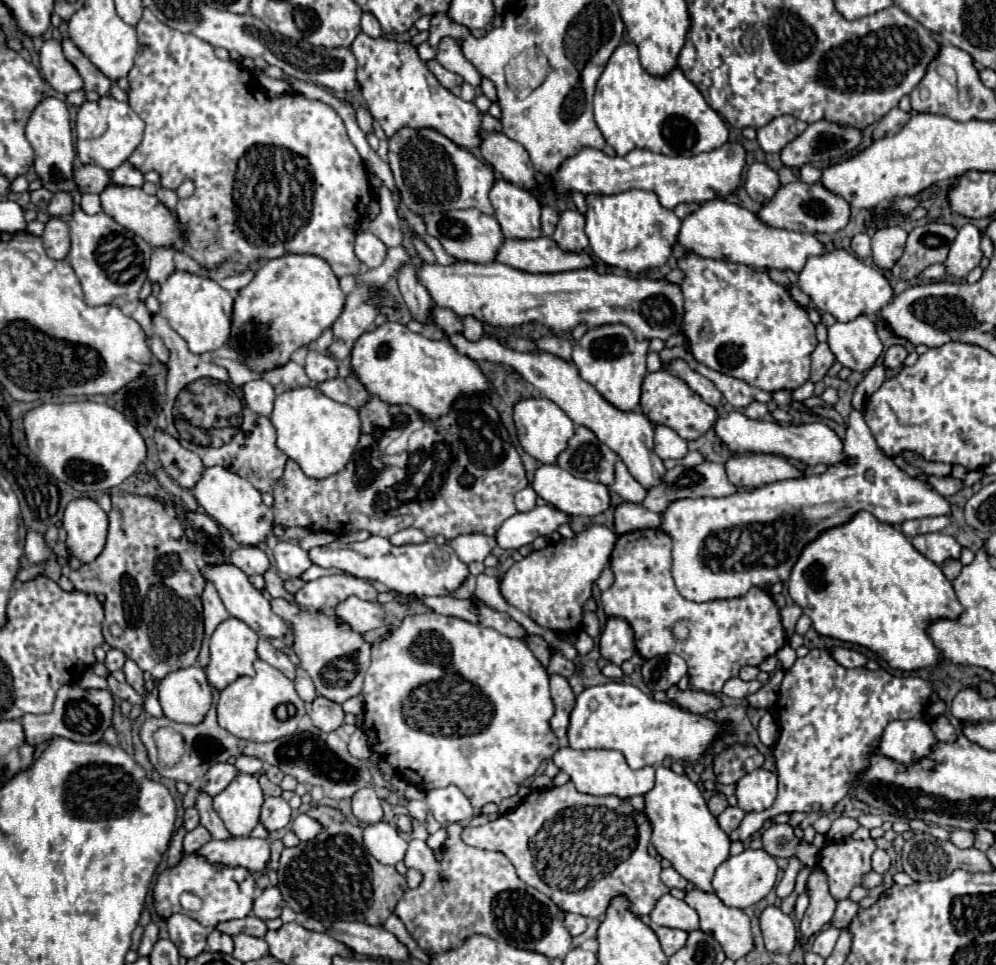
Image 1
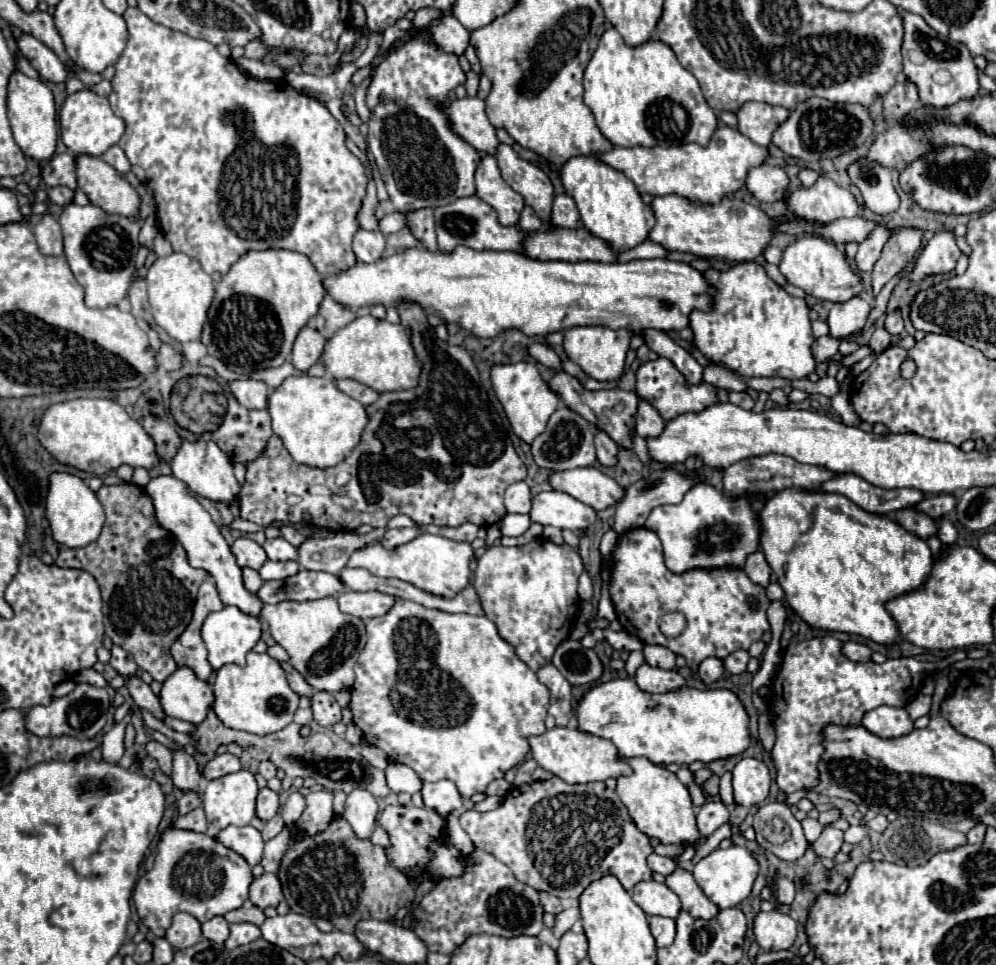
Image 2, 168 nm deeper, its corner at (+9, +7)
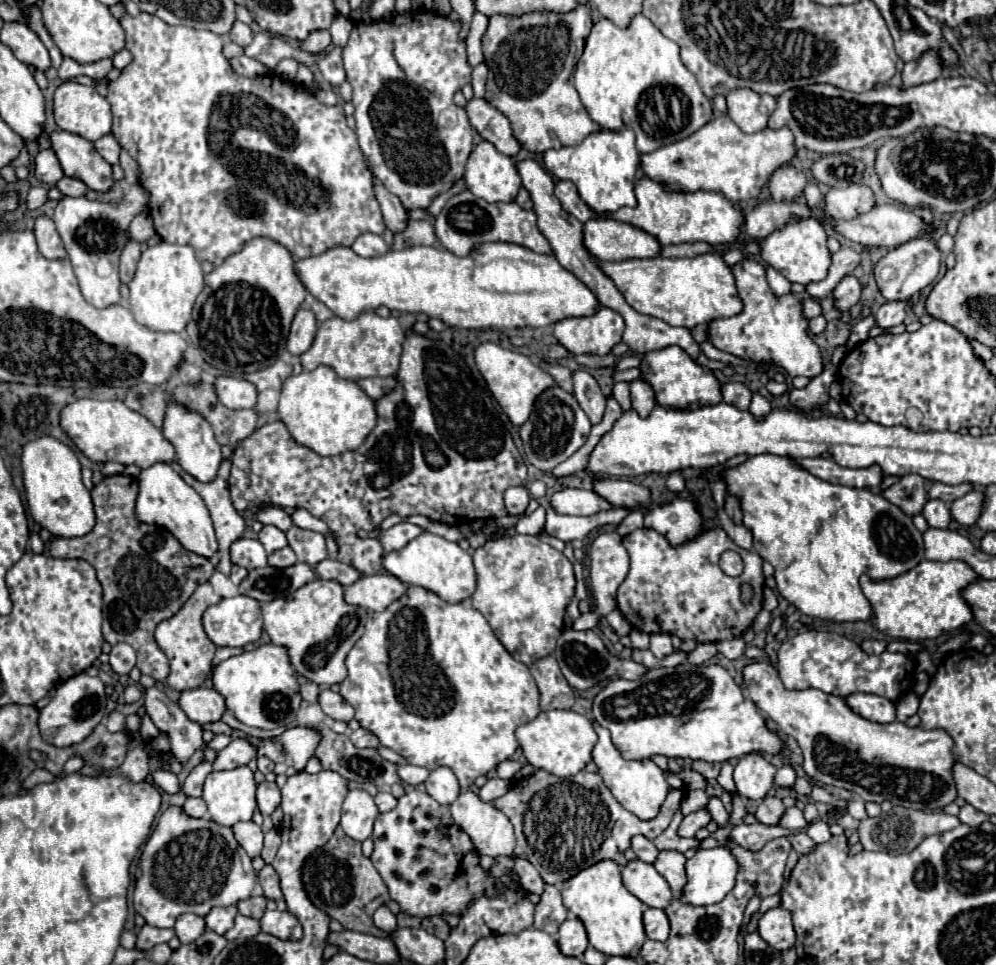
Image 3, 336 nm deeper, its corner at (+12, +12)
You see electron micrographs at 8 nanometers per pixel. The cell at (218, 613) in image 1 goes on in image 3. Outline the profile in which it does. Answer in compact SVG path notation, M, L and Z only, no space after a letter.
M201 583L197 587L197 591L189 597L189 601L183 605L183 609L179 613L175 613L171 619L159 623L159 627L155 631L157 645L169 657L169 663L171 663L171 673L167 677L167 685L173 687L175 691L201 687L213 669L211 661L213 661L217 647L207 639L203 625L201 625L201 615L209 605L215 605L219 601L221 601L221 597L213 591L211 583Z

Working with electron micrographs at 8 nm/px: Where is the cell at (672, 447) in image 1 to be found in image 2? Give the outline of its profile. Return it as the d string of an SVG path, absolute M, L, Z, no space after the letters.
M640 400L638 414L636 414L636 432L642 438L648 438L648 436L654 438L656 434L660 434L660 430L664 430L664 418L658 414L658 410L650 402Z

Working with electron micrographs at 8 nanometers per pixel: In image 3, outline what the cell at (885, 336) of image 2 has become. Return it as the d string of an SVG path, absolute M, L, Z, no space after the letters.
M891 301L891 303L881 305L879 311L875 313L875 325L881 327L881 329L889 329L889 327L893 327L893 325L903 323L907 305L909 305L909 303L903 303L903 301Z

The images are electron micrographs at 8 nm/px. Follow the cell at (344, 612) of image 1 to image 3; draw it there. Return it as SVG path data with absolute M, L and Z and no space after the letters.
M377 573L361 577L353 585L345 587L345 601L369 611L383 611L397 601L405 589L407 587L397 577L389 573Z

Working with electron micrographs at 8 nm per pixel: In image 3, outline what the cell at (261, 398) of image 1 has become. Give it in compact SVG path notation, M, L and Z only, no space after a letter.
M217 377L215 389L219 401L229 409L251 409L257 405L257 387L237 377Z

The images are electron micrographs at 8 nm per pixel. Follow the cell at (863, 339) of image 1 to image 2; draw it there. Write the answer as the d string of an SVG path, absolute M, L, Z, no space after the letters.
M852 296L846 302L836 302L828 314L830 336L842 340L852 332L862 330L868 318L868 312L870 312L870 306L860 296Z

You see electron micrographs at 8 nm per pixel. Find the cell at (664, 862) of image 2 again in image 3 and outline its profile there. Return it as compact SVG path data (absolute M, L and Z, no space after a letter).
M643 835L633 837L631 849L633 849L635 855L637 855L641 861L645 861L645 863L655 863L655 859L657 859L657 855L659 855L657 847L655 847L649 839L645 839Z

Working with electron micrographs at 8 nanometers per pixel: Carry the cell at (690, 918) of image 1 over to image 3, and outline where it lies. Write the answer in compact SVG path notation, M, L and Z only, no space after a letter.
M629 861L623 867L623 885L629 893L655 909L667 909L673 901L669 883L655 871L653 865L643 861Z

